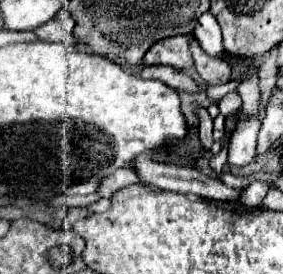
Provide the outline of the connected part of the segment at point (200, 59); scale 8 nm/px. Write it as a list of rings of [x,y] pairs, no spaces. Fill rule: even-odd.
[[[194,37],[190,41],[190,51],[194,55],[194,65],[198,75],[208,83],[208,85],[222,85],[228,83],[232,77],[232,65],[218,57],[218,59],[210,59],[210,55],[206,55],[206,51],[202,51],[198,39]]]

